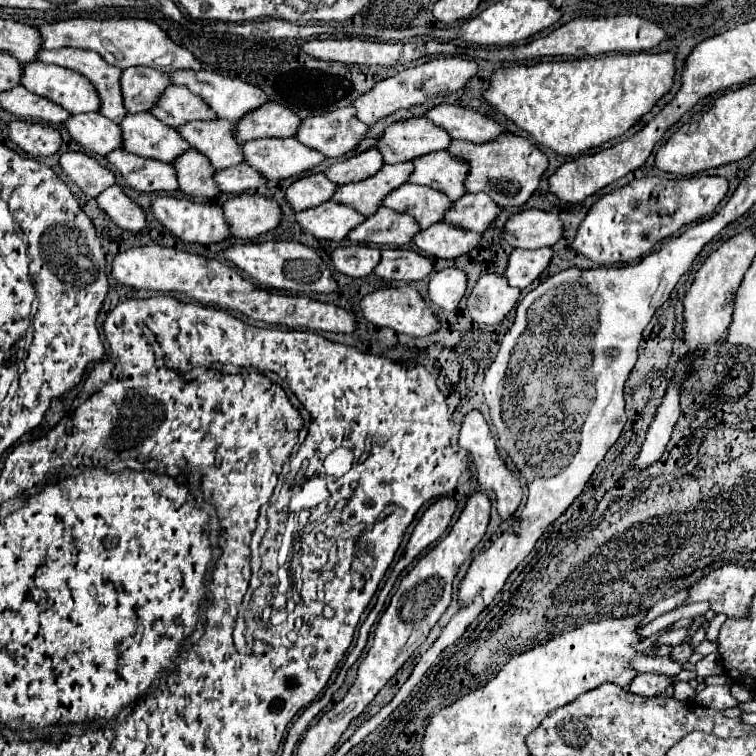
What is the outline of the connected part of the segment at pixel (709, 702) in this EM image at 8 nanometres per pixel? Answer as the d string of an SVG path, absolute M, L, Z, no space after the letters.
M710 685L704 691L696 695L696 703L704 707L714 707L714 709L728 709L736 707L738 701L730 695L730 685Z

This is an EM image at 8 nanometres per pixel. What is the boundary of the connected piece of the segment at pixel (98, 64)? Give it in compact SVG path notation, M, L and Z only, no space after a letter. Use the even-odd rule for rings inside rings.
M74 47L56 49L56 51L40 51L38 59L42 63L52 63L52 65L60 65L66 69L74 69L76 73L82 73L100 95L98 113L102 113L114 123L122 121L122 117L126 115L126 109L122 105L122 93L120 93L122 69L108 65L94 51L78 51Z

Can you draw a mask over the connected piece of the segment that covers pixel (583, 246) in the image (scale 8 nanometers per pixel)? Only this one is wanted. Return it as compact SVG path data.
M700 175L690 179L642 177L634 179L602 197L582 219L572 247L598 265L632 263L654 249L654 245L672 237L684 225L710 215L728 191L724 177Z

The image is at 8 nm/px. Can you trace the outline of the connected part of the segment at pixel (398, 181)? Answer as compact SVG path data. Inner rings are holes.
M398 163L398 165L382 165L382 171L378 175L372 175L370 179L362 179L362 183L344 183L338 185L338 191L334 191L336 203L354 207L362 215L372 215L386 193L406 183L408 175L412 173L412 163Z

